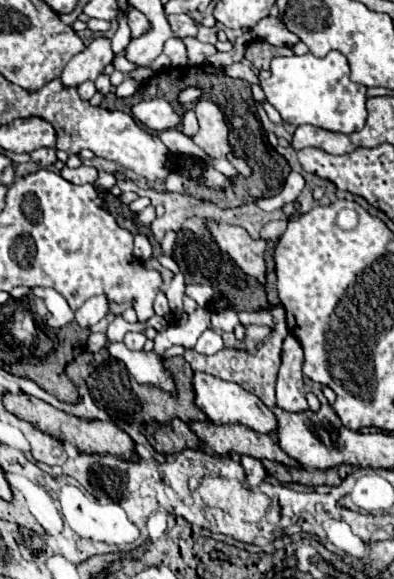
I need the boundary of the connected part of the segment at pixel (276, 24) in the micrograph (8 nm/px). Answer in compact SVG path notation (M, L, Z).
M273 16L263 18L253 30L261 40L267 40L273 46L289 46L291 48L299 42L299 36L289 32L285 28L285 24L279 18L273 18Z

